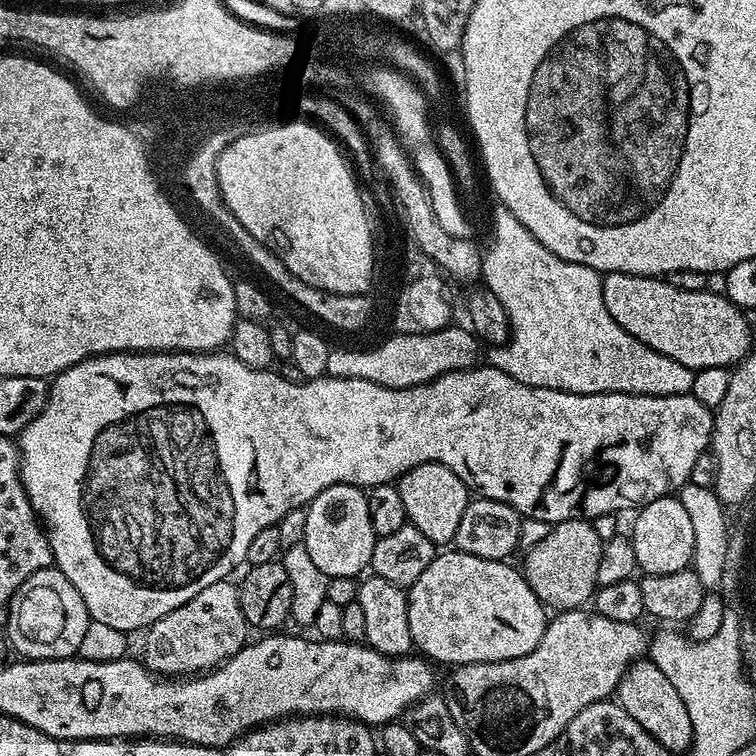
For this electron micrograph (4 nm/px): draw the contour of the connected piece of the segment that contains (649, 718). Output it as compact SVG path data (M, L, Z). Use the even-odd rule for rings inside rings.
M641 658L629 666L620 679L618 703L624 707L626 714L630 714L630 718L634 718L634 722L638 722L638 726L642 726L642 730L646 730L646 734L666 746L666 750L684 754L692 747L692 727L690 714L686 714L686 702L678 698L678 690L674 690L670 678L666 678L651 659Z

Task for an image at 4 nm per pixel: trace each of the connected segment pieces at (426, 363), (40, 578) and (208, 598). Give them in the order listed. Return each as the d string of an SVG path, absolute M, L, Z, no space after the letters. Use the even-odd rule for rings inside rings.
M449 324L438 331L432 331L432 333L418 335L395 333L392 336L376 348L368 350L352 351L338 347L332 348L329 361L326 362L326 374L334 377L362 378L363 381L375 382L388 389L408 389L410 386L428 384L442 373L475 367L479 361L477 358L481 348L480 342L472 330L464 326L462 328L456 324Z
M53 566L43 568L22 586L12 596L8 604L7 643L17 657L26 660L66 660L79 653L82 638L85 637L86 626L90 617L86 610L86 602L82 602L82 594L74 590L70 578Z
M225 578L206 586L206 590L194 594L194 598L190 598L190 602L170 610L170 614L166 614L155 620L153 624L148 625L143 633L143 636L145 635L144 656L142 655L144 667L161 676L187 678L210 672L219 664L227 662L234 654L238 654L238 650L242 650L245 644L249 643L250 625L248 619L242 614L240 589L230 581L231 579Z

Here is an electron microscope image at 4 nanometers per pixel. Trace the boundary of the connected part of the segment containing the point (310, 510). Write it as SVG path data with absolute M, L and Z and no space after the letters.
M355 484L330 486L307 505L306 534L302 549L304 548L305 554L308 555L309 562L324 578L359 577L372 563L377 539L374 526L370 526L370 506L365 489L357 488Z

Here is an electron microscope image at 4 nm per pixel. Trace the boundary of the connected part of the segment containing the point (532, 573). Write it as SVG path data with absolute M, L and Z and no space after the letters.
M591 519L564 520L553 524L542 542L527 549L528 557L522 563L524 580L540 603L549 609L584 608L587 600L589 603L596 594L598 562L602 562L603 549L604 541L600 540Z

